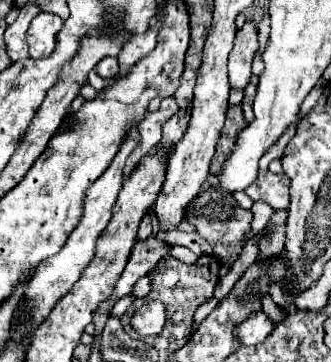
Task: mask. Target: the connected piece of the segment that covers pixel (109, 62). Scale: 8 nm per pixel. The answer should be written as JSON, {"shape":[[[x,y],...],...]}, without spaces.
{"shape":[[[105,57],[105,59],[101,59],[101,61],[97,63],[95,71],[99,73],[99,77],[109,79],[111,75],[115,75],[115,71],[119,71],[119,67],[117,67],[117,59],[115,59],[115,57]]]}

